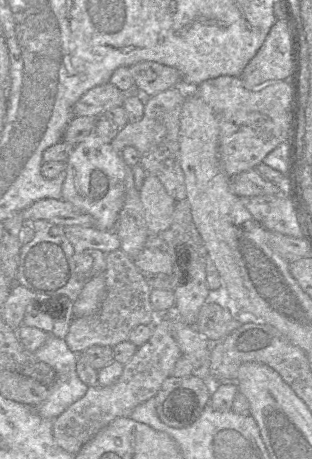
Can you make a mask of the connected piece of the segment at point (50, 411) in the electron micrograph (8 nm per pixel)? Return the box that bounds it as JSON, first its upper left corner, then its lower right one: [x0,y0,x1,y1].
[33,334,88,420]

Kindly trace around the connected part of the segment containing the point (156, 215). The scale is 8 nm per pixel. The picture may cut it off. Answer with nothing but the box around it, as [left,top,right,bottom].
[139,174,176,234]

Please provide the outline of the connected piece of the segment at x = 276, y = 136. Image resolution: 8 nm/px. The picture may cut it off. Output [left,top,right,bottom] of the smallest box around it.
[189,76,291,177]

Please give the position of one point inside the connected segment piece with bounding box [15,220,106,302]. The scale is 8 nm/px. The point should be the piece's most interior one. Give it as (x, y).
(46, 266)

